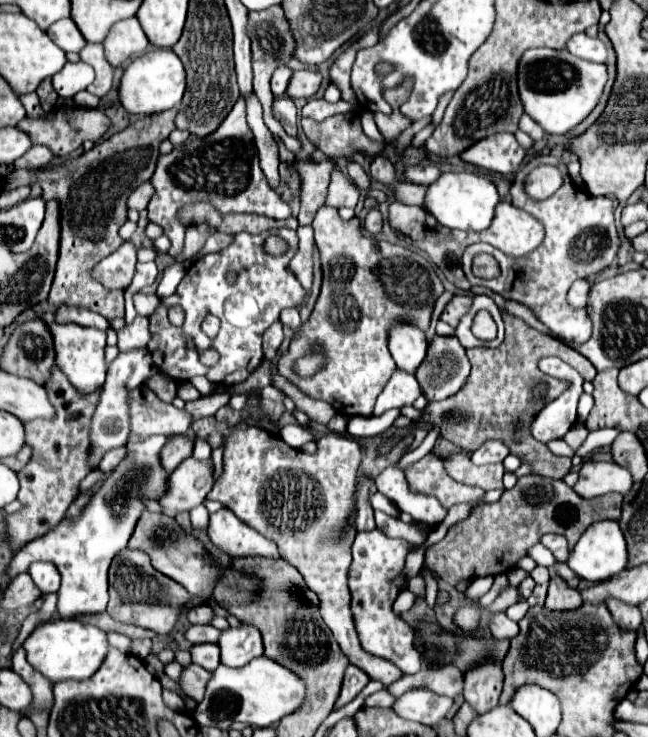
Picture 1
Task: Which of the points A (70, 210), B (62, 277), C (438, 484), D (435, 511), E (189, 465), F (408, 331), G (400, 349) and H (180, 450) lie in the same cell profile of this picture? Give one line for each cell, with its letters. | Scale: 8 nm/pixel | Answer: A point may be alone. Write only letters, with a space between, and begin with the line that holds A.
A B
C
D
E
F G
H

